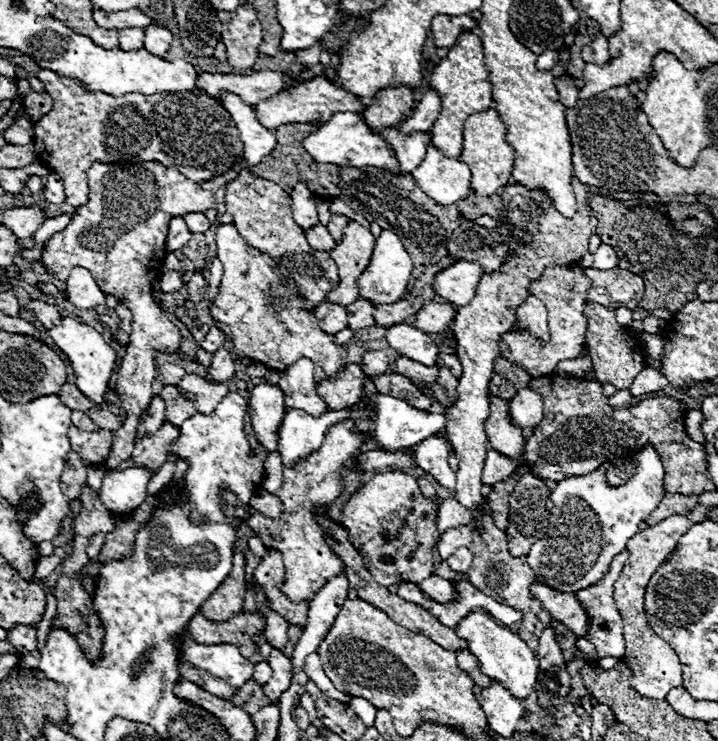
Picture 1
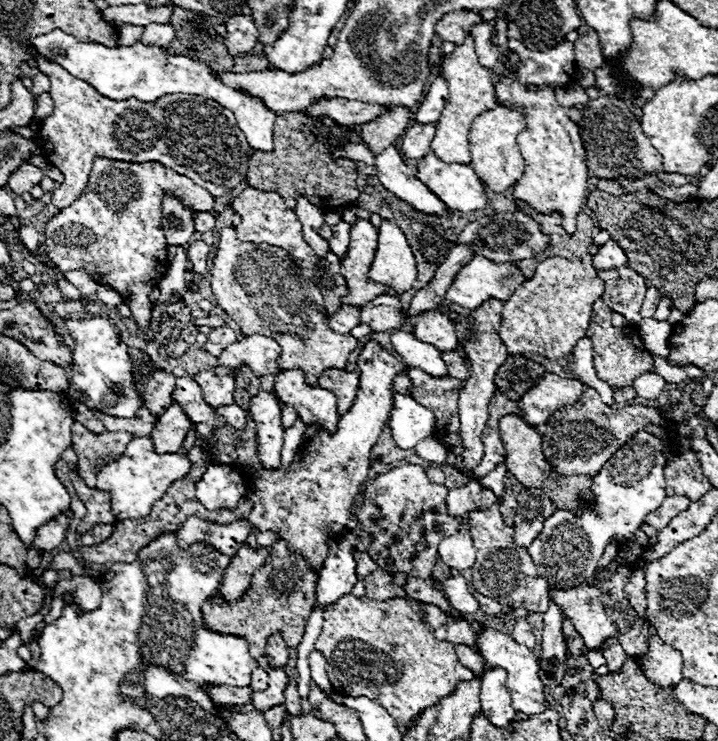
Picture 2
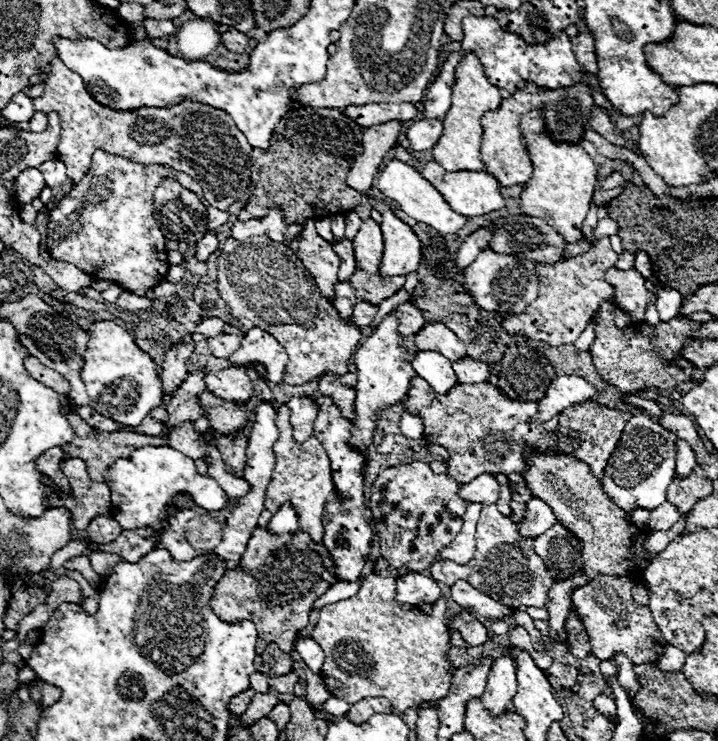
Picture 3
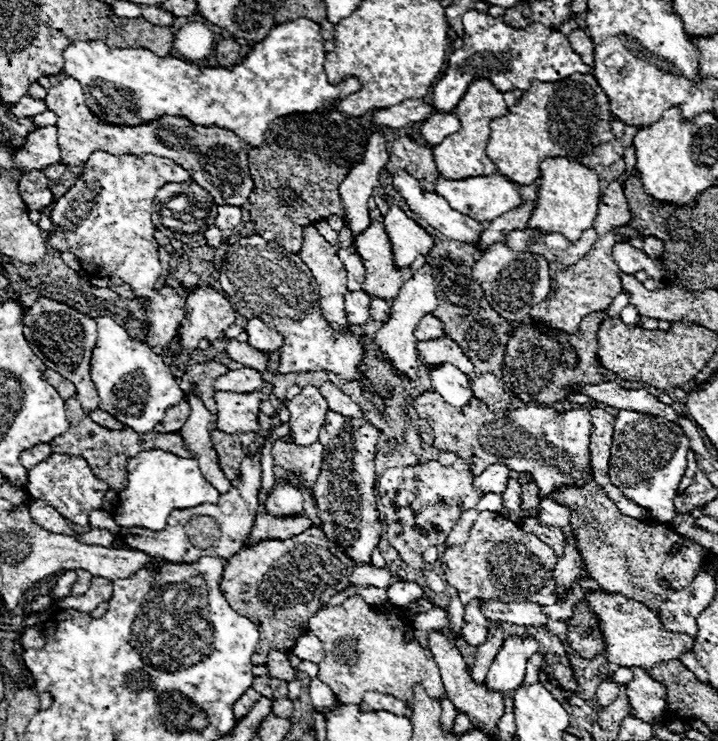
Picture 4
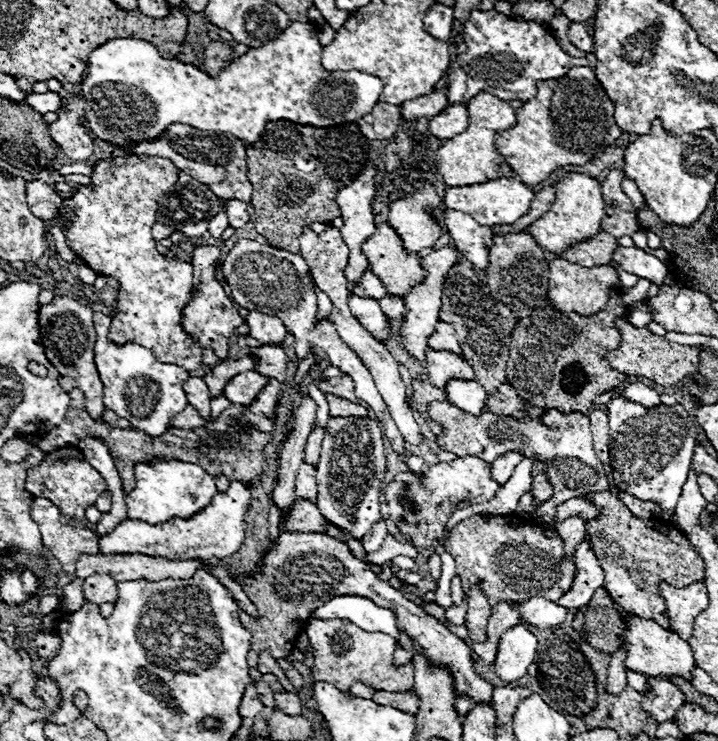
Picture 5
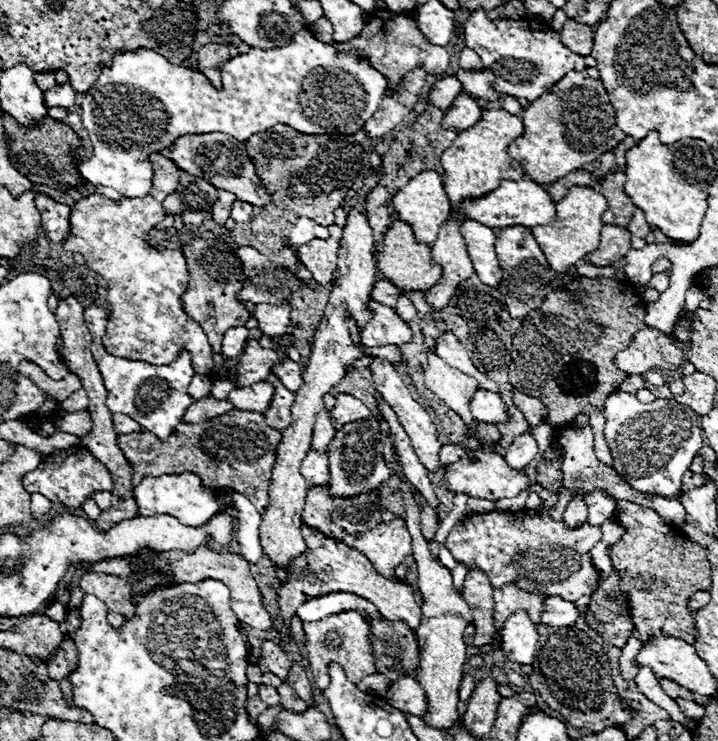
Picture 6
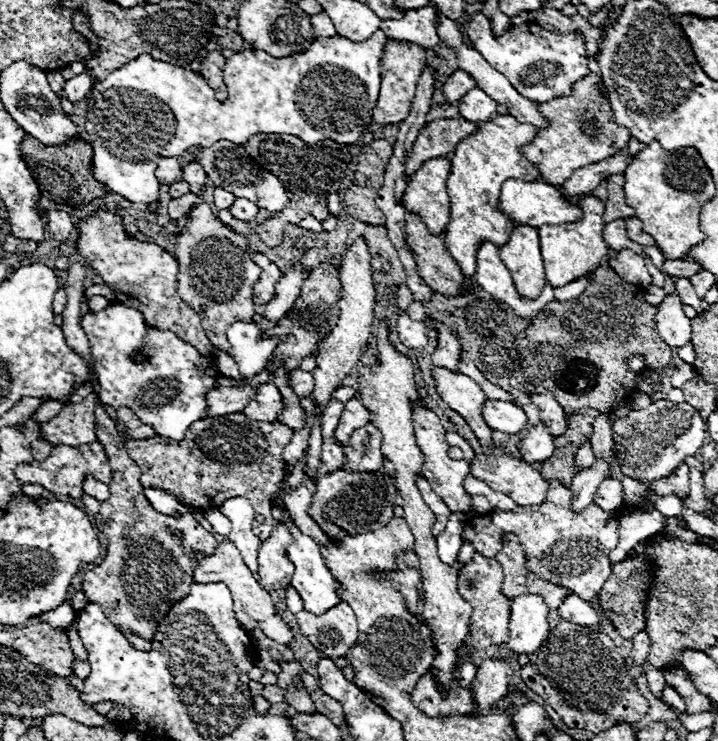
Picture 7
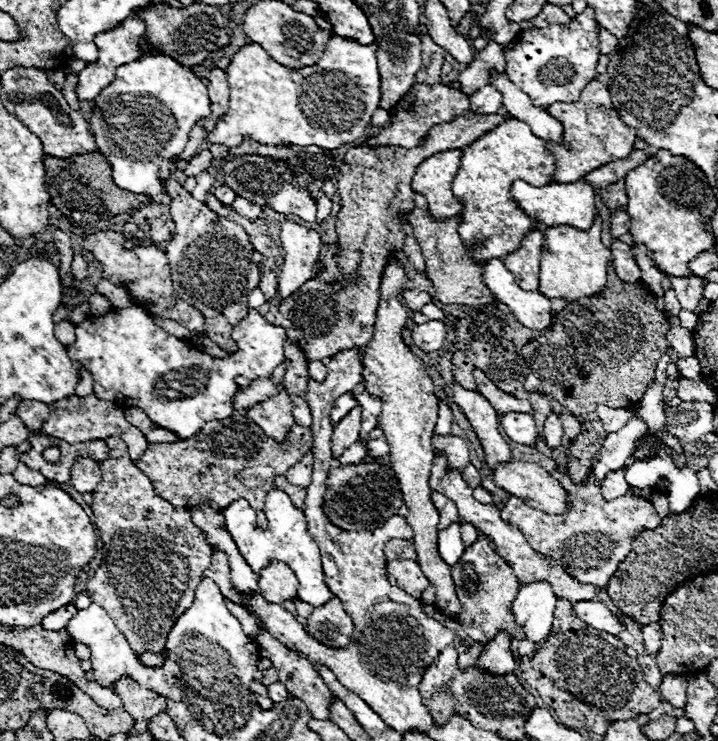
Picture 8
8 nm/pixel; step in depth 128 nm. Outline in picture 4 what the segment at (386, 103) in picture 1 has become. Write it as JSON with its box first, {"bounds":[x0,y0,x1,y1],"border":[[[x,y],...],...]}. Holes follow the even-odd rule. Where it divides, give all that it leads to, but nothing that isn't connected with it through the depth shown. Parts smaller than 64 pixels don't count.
{"bounds":[340,132,390,236],"border":[[[374,132],[368,138],[366,154],[364,154],[362,162],[358,162],[350,170],[350,174],[346,176],[346,180],[340,184],[342,202],[346,204],[344,222],[350,224],[350,228],[354,230],[356,236],[370,224],[366,202],[372,196],[372,190],[378,184],[380,170],[388,162],[388,156],[390,154],[386,150],[386,138],[384,138],[384,134],[382,132]]]}

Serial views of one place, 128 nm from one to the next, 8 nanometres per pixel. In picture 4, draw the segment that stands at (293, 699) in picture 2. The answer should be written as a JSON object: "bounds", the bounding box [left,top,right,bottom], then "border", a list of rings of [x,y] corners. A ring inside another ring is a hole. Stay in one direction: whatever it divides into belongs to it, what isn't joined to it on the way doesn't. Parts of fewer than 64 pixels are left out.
{"bounds":[268,678,288,698],"border":[[[270,678],[268,684],[270,684],[272,692],[274,692],[274,698],[286,698],[288,696],[288,682],[278,680],[278,678]]]}

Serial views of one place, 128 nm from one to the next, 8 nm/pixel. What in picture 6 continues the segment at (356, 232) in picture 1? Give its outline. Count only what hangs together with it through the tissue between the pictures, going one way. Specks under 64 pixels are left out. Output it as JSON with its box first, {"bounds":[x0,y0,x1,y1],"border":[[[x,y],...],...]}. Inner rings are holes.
{"bounds":[374,220,440,294],"border":[[[394,220],[388,224],[382,250],[376,250],[374,258],[380,272],[386,276],[386,280],[390,280],[402,294],[408,294],[414,290],[426,290],[440,280],[440,266],[430,262],[430,246],[416,242],[412,228],[400,220]]]}

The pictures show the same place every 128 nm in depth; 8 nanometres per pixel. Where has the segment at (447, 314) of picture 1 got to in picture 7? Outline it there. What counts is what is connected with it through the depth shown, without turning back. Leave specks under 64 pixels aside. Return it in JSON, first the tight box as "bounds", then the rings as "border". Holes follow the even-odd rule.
{"bounds":[432,366,492,446],"border":[[[432,366],[432,380],[440,398],[468,422],[478,442],[482,446],[492,444],[492,430],[490,426],[486,426],[480,414],[484,404],[484,394],[480,386],[472,378],[440,366]]]}

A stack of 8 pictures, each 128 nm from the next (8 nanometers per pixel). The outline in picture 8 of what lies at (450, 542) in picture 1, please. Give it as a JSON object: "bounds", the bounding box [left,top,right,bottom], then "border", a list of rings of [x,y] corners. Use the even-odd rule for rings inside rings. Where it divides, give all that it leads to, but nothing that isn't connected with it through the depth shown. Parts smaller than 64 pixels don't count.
{"bounds":[500,472,670,588],"border":[[[556,472],[556,478],[568,496],[570,510],[566,514],[546,514],[542,510],[526,506],[518,498],[510,498],[508,504],[500,510],[500,518],[508,524],[518,526],[534,552],[554,560],[582,584],[604,588],[610,576],[614,576],[614,572],[618,570],[618,564],[628,556],[632,540],[642,530],[652,530],[662,522],[662,518],[670,516],[668,494],[656,488],[630,488],[626,496],[606,502],[596,484],[574,484],[566,474],[560,472]]]}

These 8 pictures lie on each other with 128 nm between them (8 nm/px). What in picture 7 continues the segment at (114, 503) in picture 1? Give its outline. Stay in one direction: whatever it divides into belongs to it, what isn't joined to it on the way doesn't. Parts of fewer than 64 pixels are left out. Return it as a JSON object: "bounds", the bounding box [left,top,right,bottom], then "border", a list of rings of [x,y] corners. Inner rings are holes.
{"bounds":[144,488,260,572],"border":[[[146,488],[144,490],[146,500],[150,500],[150,504],[156,508],[156,512],[160,514],[168,514],[168,516],[184,516],[184,514],[192,514],[194,520],[202,520],[204,512],[198,508],[192,508],[188,504],[184,504],[176,494],[164,492],[160,488]],[[230,498],[218,506],[218,512],[222,512],[232,524],[232,532],[228,534],[230,542],[242,552],[243,560],[249,569],[256,572],[260,538],[254,536],[254,532],[252,532],[252,520],[254,520],[256,512],[254,512],[250,500]]]}

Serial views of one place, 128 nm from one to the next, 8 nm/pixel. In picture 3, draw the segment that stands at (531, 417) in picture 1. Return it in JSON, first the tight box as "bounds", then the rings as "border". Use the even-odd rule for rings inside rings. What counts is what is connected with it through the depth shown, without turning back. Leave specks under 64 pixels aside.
{"bounds":[538,376,598,422],"border":[[[558,376],[550,382],[544,398],[540,398],[538,404],[538,420],[548,422],[552,416],[560,414],[568,406],[582,404],[586,400],[598,398],[596,388],[588,384],[580,376]]]}

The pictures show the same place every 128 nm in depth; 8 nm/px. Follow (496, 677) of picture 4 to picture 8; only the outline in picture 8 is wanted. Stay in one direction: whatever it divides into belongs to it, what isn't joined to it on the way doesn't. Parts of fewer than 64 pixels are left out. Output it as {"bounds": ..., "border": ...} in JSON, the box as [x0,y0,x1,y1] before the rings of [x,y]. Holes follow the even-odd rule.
{"bounds":[512,582,556,644],"border":[[[546,582],[520,586],[518,596],[514,598],[512,604],[512,612],[516,624],[524,630],[524,636],[530,642],[540,644],[548,638],[552,630],[554,606],[556,606],[556,596]]]}

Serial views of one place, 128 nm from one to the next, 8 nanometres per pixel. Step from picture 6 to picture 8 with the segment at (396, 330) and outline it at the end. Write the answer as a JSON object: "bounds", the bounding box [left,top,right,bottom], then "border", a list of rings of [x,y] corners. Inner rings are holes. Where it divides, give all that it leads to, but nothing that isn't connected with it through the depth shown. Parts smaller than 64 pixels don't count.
{"bounds":[410,320,446,352],"border":[[[430,320],[424,324],[414,324],[410,328],[410,336],[412,336],[412,342],[422,352],[440,350],[444,344],[444,336],[446,336],[446,324],[442,320]]]}

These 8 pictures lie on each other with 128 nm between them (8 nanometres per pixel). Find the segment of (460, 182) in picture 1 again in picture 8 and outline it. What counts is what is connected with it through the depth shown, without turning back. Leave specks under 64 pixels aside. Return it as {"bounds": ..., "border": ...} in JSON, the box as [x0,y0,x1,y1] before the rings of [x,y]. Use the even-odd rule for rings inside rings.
{"bounds":[510,180,596,230],"border":[[[516,180],[510,186],[512,198],[518,202],[518,208],[526,212],[532,220],[536,220],[542,226],[558,226],[568,224],[580,230],[586,230],[592,226],[592,220],[596,216],[596,204],[594,204],[594,188],[586,182],[572,182],[572,184],[546,184],[546,186],[530,186],[524,180]]]}

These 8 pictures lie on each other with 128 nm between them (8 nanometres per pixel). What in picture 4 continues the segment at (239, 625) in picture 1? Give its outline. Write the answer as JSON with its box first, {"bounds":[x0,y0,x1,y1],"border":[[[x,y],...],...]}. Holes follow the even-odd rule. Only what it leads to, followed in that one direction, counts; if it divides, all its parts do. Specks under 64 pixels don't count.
{"bounds":[218,526,354,664],"border":[[[318,526],[290,540],[266,540],[254,548],[242,548],[242,552],[232,556],[226,562],[218,586],[230,608],[250,618],[260,632],[254,664],[260,658],[266,660],[270,650],[290,652],[298,636],[308,632],[308,622],[320,604],[350,586],[354,566],[350,558],[326,540]]]}

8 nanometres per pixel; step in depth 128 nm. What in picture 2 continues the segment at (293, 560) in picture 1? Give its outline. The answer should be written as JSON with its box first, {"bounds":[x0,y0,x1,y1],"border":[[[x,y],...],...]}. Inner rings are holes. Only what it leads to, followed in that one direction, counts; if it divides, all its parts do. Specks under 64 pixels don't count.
{"bounds":[248,342,404,572],"border":[[[368,342],[362,350],[360,356],[356,360],[358,366],[358,374],[360,374],[360,388],[358,388],[358,396],[350,408],[350,412],[346,412],[344,416],[340,416],[340,426],[334,434],[328,434],[326,430],[320,432],[320,436],[316,440],[308,440],[304,442],[296,452],[292,464],[286,470],[265,470],[260,468],[254,473],[251,472],[248,482],[248,498],[254,502],[254,510],[248,516],[250,524],[254,530],[272,530],[278,532],[282,540],[288,542],[288,548],[296,554],[302,556],[316,572],[320,572],[324,568],[324,560],[328,558],[328,540],[330,538],[338,538],[344,530],[342,524],[338,524],[336,520],[346,520],[350,518],[350,508],[358,496],[358,488],[362,486],[362,482],[368,476],[368,468],[370,468],[370,452],[372,446],[376,444],[388,416],[390,416],[390,408],[392,408],[392,380],[398,372],[404,370],[404,366],[390,356],[388,350],[384,350],[382,346],[378,346],[376,342]]]}

